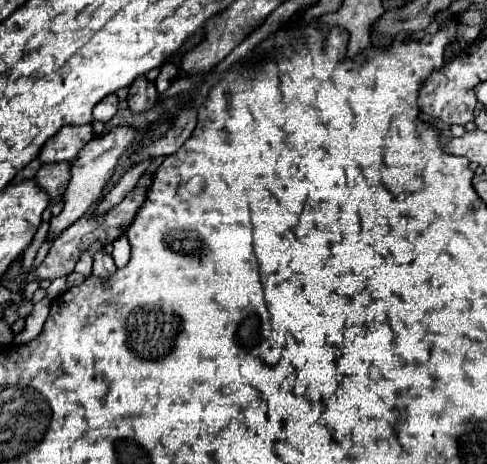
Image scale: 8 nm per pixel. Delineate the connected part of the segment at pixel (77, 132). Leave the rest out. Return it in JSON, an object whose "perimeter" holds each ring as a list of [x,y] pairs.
{"perimeter":[[[64,126],[54,138],[50,138],[44,148],[38,154],[38,160],[42,164],[54,164],[54,162],[72,162],[78,154],[78,150],[90,142],[92,138],[92,126]]]}

